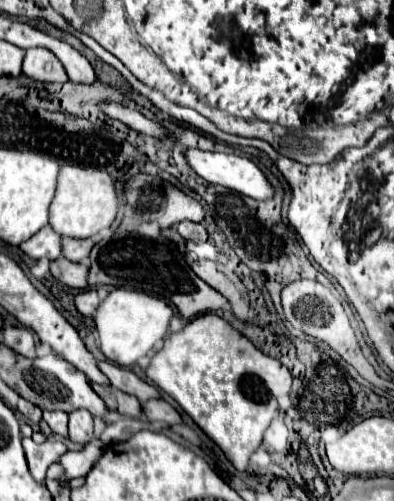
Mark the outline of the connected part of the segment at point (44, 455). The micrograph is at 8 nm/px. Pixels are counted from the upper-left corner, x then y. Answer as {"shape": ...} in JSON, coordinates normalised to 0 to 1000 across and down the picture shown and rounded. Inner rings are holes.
{"shape":[[[58,874],[58,894],[63,894],[69,922],[74,922],[74,938],[79,938],[84,954],[99,962],[114,958],[119,934],[135,922],[150,922],[155,906],[170,902],[165,886],[150,878],[119,878],[109,886],[89,886],[79,874]]]}

